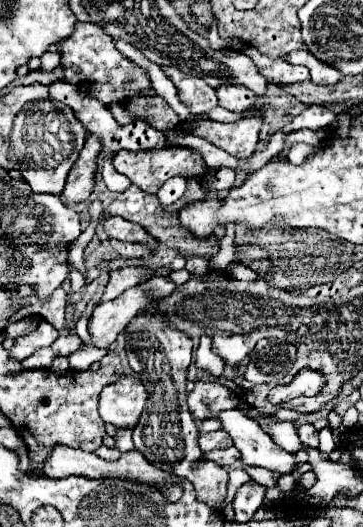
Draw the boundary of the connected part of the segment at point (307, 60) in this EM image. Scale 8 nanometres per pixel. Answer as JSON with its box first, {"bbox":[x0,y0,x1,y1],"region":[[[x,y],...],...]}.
{"bbox":[295,55,343,85],"region":[[[295,55],[295,65],[305,65],[311,69],[311,81],[317,85],[333,85],[343,79],[343,73],[331,65],[323,65],[315,55]]]}

